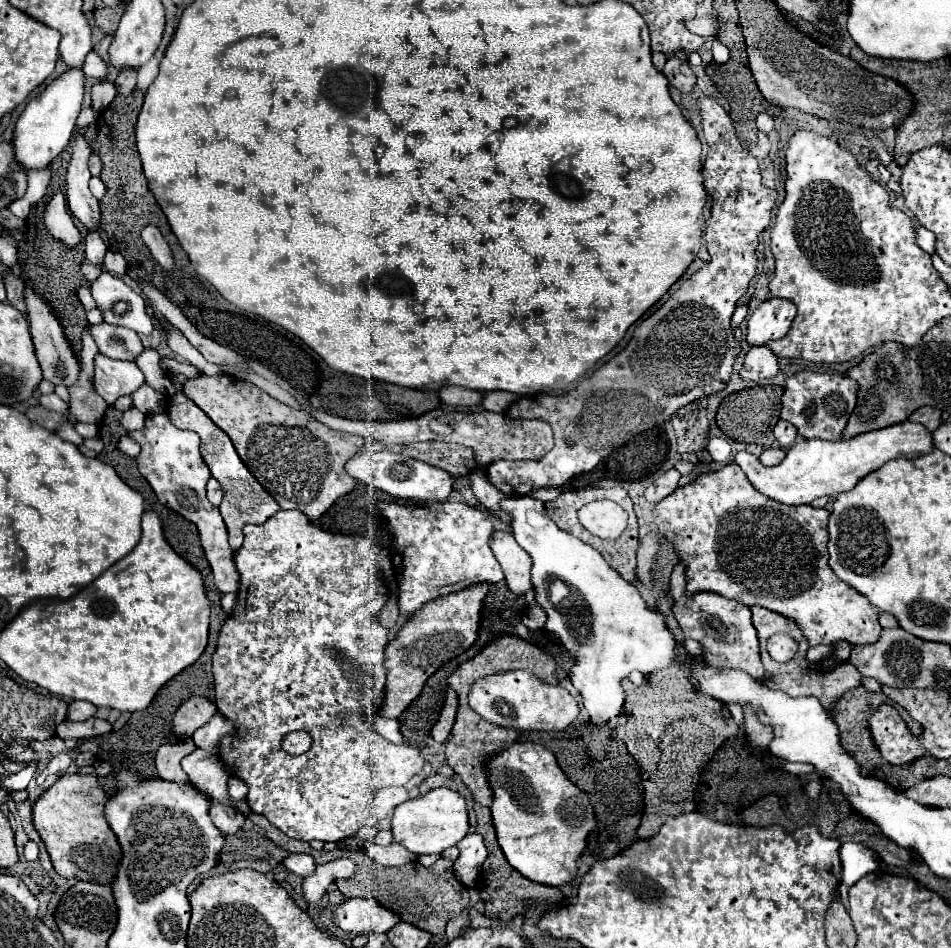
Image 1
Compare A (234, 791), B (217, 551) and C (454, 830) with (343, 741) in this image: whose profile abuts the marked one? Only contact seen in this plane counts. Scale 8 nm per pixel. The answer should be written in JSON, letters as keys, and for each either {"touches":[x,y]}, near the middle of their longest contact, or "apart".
{"A":{"touches":[243,782]},"B":{"touches":[237,570]},"C":{"touches":[392,815]}}

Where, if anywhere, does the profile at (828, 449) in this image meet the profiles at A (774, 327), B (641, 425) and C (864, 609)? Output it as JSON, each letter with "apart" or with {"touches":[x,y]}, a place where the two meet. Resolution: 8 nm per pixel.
{"A":"apart","B":"apart","C":{"touches":[762,493]}}

